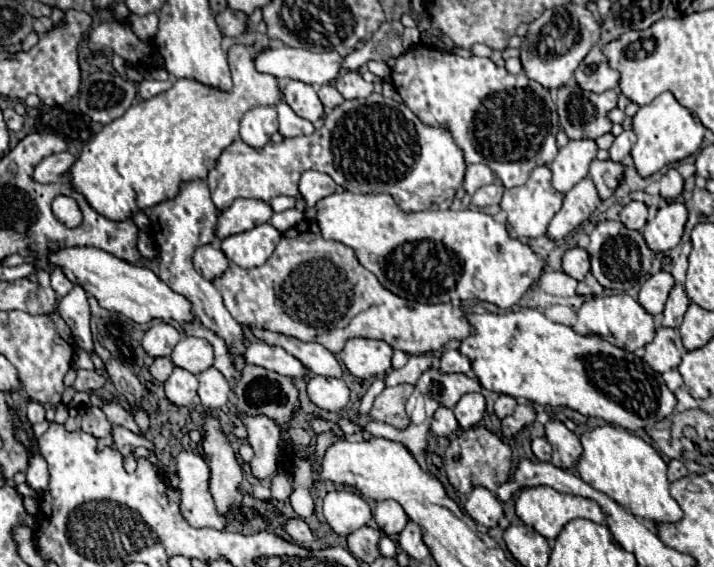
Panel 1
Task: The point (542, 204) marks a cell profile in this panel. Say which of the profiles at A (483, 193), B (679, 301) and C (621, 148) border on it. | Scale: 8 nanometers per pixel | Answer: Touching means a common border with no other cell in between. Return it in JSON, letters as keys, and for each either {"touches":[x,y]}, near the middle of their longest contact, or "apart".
{"A":{"touches":[502,196]},"B":"apart","C":"apart"}

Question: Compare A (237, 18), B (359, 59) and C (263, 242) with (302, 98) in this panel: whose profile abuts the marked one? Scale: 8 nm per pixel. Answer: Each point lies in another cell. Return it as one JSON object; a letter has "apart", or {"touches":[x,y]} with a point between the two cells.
{"A":"apart","B":"apart","C":"apart"}

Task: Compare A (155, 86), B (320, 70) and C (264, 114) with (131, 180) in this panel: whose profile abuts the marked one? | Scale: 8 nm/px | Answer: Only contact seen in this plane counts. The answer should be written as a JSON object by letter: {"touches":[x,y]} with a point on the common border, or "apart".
{"A":{"touches":[160,92]},"B":{"touches":[261,71]},"C":{"touches":[247,111]}}

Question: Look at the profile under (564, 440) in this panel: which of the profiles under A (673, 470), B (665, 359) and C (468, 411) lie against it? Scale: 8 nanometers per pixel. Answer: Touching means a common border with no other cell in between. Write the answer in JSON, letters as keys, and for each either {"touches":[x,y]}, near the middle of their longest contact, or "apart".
{"A":"apart","B":"apart","C":"apart"}

